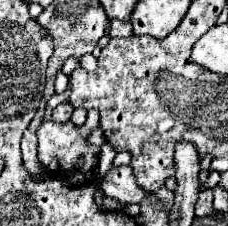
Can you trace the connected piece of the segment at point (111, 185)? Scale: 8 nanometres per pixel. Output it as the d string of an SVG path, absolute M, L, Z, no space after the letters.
M131 166L111 168L101 180L101 190L105 196L115 198L121 204L141 204L145 198L145 192L135 184Z

